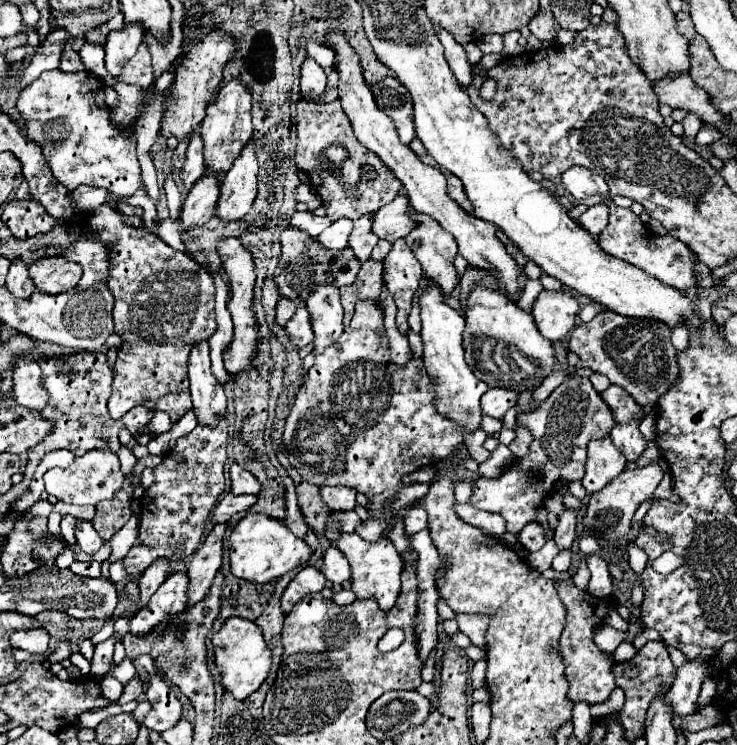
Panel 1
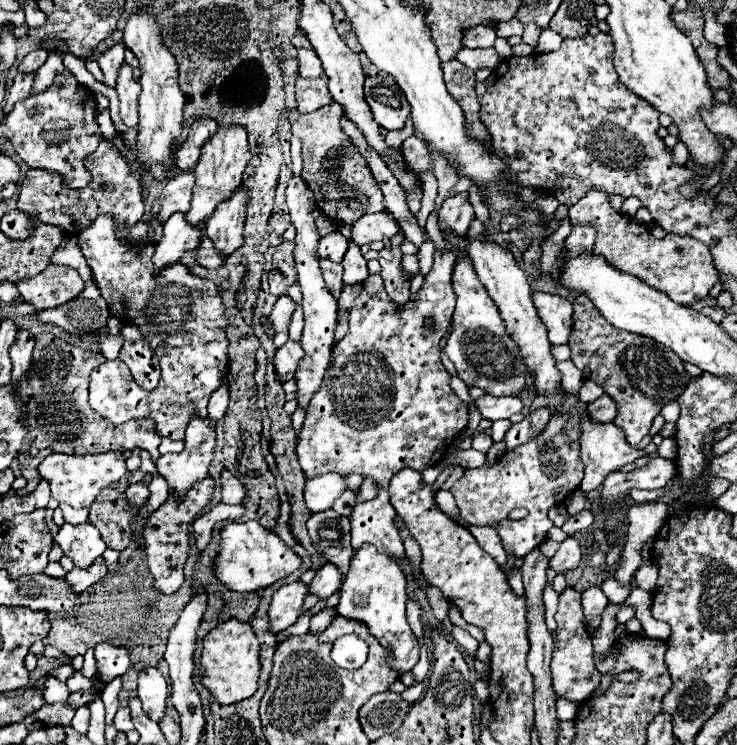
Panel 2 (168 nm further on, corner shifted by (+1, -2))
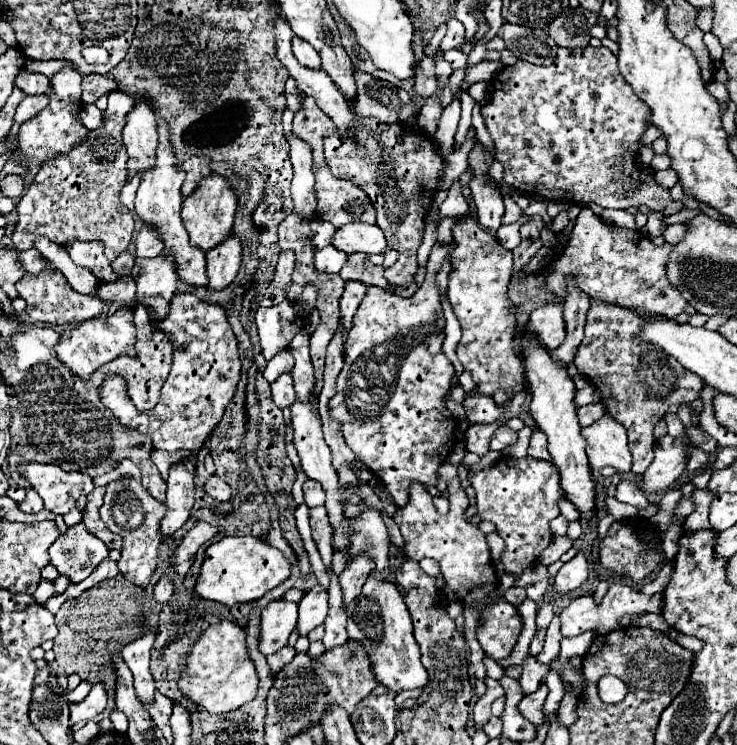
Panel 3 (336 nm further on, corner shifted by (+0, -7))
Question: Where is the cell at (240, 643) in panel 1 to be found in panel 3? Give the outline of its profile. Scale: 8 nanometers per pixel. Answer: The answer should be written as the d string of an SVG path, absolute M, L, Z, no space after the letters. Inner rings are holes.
M221 621L209 627L199 641L191 647L185 663L185 673L181 675L179 687L181 691L193 699L197 705L205 707L209 713L229 713L249 703L257 695L257 671L253 669L253 661L249 661L249 653L245 649L245 629L231 623Z

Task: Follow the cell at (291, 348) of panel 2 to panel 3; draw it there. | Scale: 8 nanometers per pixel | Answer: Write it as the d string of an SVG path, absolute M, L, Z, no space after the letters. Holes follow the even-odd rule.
M281 373L273 383L271 383L271 391L273 391L273 401L279 407L289 407L295 399L295 389L293 389L293 377L291 373Z

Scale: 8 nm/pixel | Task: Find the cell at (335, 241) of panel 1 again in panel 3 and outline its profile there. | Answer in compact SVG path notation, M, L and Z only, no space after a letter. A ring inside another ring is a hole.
M327 245L321 251L315 253L315 267L319 271L327 271L327 273L339 273L341 267L345 265L347 255L341 253L337 247Z

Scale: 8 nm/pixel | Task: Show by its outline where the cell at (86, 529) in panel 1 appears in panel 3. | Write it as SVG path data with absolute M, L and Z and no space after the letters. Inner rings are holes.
M83 523L69 527L51 547L49 557L61 575L67 575L71 581L83 581L93 573L93 569L107 559L109 549L93 537Z

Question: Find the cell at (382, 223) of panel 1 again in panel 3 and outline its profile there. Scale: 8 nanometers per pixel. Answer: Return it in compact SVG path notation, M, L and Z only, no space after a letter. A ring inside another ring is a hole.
M355 221L335 231L333 245L345 253L383 253L387 241L377 225Z

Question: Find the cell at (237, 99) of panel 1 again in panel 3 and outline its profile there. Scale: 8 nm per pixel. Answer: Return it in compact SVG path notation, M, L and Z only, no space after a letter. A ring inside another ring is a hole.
M221 175L203 177L201 185L197 185L195 193L191 193L183 201L183 211L181 211L181 219L189 233L191 245L199 247L203 251L209 251L215 245L219 245L231 233L235 211L237 211L237 193L229 185L229 181L225 181L225 177L221 177Z

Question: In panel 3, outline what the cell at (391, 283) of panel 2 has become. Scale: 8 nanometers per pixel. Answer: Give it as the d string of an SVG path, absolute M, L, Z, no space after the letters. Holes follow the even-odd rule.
M367 117L357 119L357 125L353 125L353 129L351 129L351 137L343 137L339 131L335 135L327 137L325 139L325 159L329 161L329 169L335 177L353 181L357 187L361 187L371 197L371 203L375 205L375 211L377 211L377 225L383 229L389 245L395 251L399 251L399 259L395 261L395 265L385 269L385 279L389 283L393 283L395 287L409 287L417 273L415 255L417 255L417 247L421 245L423 219L425 219L427 207L431 203L431 197L437 191L437 181L439 181L439 171L443 167L443 159L427 135L421 135L421 131L403 131L399 123L385 125L377 119L367 119Z

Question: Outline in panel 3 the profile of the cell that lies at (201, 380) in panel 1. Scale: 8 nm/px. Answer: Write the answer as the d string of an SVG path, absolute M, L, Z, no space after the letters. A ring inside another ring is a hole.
M189 457L181 463L175 463L169 469L169 489L167 489L167 515L161 521L161 535L171 537L187 521L193 499L195 499L195 459Z

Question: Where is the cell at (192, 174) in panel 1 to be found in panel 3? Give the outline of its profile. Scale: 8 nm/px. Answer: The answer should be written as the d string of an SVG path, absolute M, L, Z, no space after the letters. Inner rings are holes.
M143 225L137 235L137 257L157 257L163 251L163 243L153 233L153 225Z

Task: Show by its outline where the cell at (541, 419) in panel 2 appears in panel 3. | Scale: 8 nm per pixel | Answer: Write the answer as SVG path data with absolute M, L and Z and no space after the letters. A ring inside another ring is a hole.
M535 429L529 441L529 455L535 459L549 459L549 451L547 451L547 441L545 441L545 433L541 433L541 429Z

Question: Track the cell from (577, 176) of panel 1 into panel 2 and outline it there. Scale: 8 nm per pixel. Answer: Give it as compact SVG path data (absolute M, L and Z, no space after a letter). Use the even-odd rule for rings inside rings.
M588 192L570 208L570 218L572 224L592 224L596 228L596 244L592 250L596 256L602 256L612 268L632 274L648 286L668 294L676 304L686 306L706 298L720 278L714 268L712 254L704 242L678 234L666 234L662 240L658 240L650 234L646 224L612 210L604 192Z

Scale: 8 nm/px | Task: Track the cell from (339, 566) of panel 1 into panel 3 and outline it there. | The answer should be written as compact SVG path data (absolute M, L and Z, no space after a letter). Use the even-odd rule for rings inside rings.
M321 585L309 589L303 599L299 601L299 635L307 635L311 629L321 625L327 615L327 591Z

